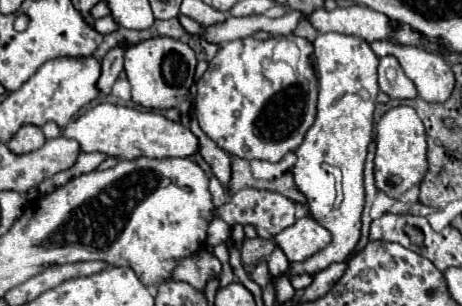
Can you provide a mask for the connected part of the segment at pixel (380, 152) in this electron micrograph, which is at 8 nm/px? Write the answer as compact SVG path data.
M410 106L388 110L376 124L376 158L374 180L376 188L398 200L406 190L420 184L426 174L426 132L418 114Z

